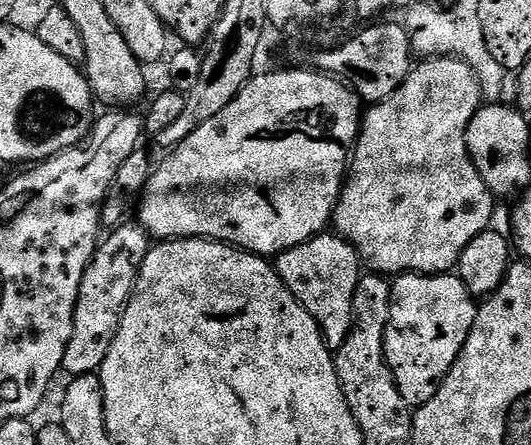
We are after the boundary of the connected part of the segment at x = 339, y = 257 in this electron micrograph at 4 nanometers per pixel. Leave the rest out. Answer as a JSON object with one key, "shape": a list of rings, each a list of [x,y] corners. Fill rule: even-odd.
{"shape":[[[320,234],[274,257],[273,267],[285,286],[320,326],[327,347],[338,350],[351,332],[353,294],[361,275],[357,250],[338,234]],[[360,268],[360,269],[359,269]]]}

